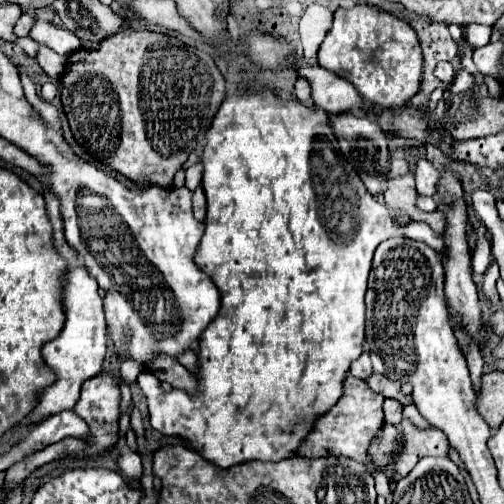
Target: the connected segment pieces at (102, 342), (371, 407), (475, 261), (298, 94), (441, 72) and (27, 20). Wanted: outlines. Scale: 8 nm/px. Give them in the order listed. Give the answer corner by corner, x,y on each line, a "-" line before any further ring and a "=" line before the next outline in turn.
46,186
48,198
46,198
46,210
48,210
48,218
52,222
52,240
54,240
54,248
66,258
68,262
68,272
66,272
66,282
64,282
64,308
66,308
66,324
64,330
60,332
60,336
52,342
48,342
42,348
42,358
44,362
54,368
56,380
52,386
48,386
46,390
42,390
42,394
38,394
38,404
34,406
34,410
22,420
22,426
30,426
30,424
38,424
46,418
50,418
50,414
60,414
62,410
72,410
74,404
80,398
80,388
84,384
84,380
94,378
96,374
100,374
102,370
102,362
104,362
104,354
106,354
106,344
108,344
108,332
106,332
106,320
104,320
104,308
102,308
102,298
98,296
98,284
94,282
94,278
86,272
86,268
78,268
72,264
72,260
76,258
76,252
72,246
68,246
66,238
64,238
64,230
62,230
62,216
60,216
60,202
58,198
50,192
50,188
=
348,374
344,380
342,398
336,402
336,406
330,412
326,412
322,418
318,418
314,422
314,428
310,430
306,442
298,448
298,456
306,456
306,458
348,456
358,462
366,462
368,460
366,450
368,450
374,434
384,424
382,402
384,402
382,394
370,390
370,386
366,386
364,380
358,380
352,374
=
478,228
476,234
478,234
478,246
476,246
474,256
472,256
472,268
474,268
476,274
484,274
486,266
490,266
492,252
490,252
490,244
486,240
486,230
=
298,78
296,80
294,98
298,98
300,102
306,102
306,106
314,106
312,104
312,98
310,98
310,86
308,86
308,82
304,82
304,78
=
440,62
436,66
436,70
434,70
434,76
440,82
444,82
444,84
452,84
452,80
454,80
454,68
452,68
452,64
450,62
=
23,13
14,26
13,31
15,35
17,37
28,36
33,23
33,17
31,17
28,13

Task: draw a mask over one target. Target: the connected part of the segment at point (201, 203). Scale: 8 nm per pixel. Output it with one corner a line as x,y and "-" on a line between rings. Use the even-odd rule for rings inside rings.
196,188
194,190
192,204
194,204
194,218
202,222
204,216
206,216
206,196
204,196
204,190
202,188

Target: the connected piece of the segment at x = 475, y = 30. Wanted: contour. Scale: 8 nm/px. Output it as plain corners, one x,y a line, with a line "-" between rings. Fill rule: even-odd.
480,24
464,26
464,38
476,48
478,46
486,46
490,42
490,34
492,34
490,26
480,26

